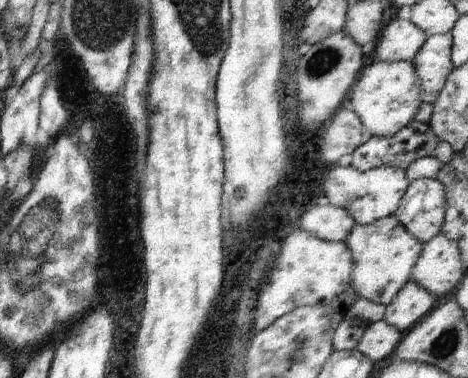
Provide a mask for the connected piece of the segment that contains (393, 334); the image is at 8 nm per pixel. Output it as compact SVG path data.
M386 321L369 324L356 345L356 350L365 354L373 362L380 362L394 352L396 346L406 332L400 332Z

